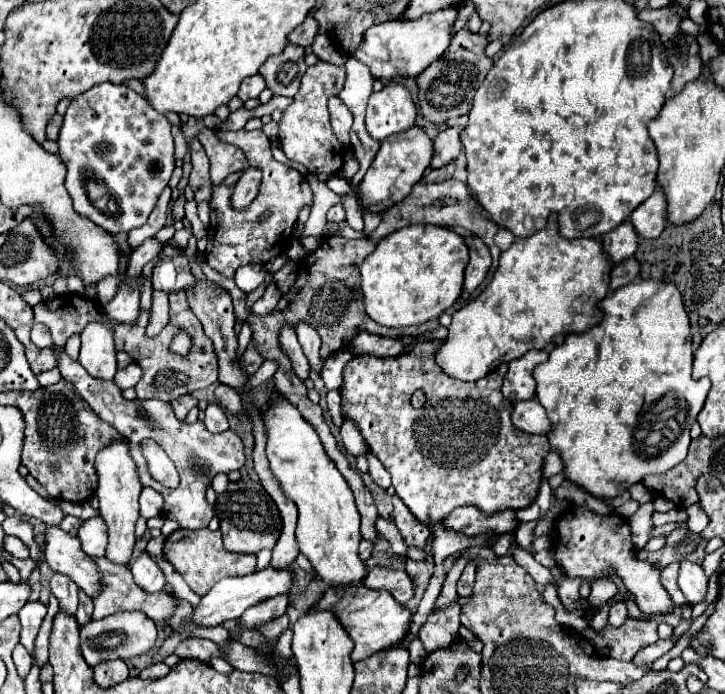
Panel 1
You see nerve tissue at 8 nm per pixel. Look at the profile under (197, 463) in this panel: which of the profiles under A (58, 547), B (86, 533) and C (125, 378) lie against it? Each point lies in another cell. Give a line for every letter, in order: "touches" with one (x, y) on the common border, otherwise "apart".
A: apart
B: apart
C: touches (117, 385)

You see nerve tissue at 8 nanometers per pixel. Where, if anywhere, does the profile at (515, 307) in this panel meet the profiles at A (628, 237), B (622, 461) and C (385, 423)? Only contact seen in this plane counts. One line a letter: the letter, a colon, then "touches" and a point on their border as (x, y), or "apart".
A: touches (605, 253)
B: touches (590, 327)
C: touches (456, 377)

